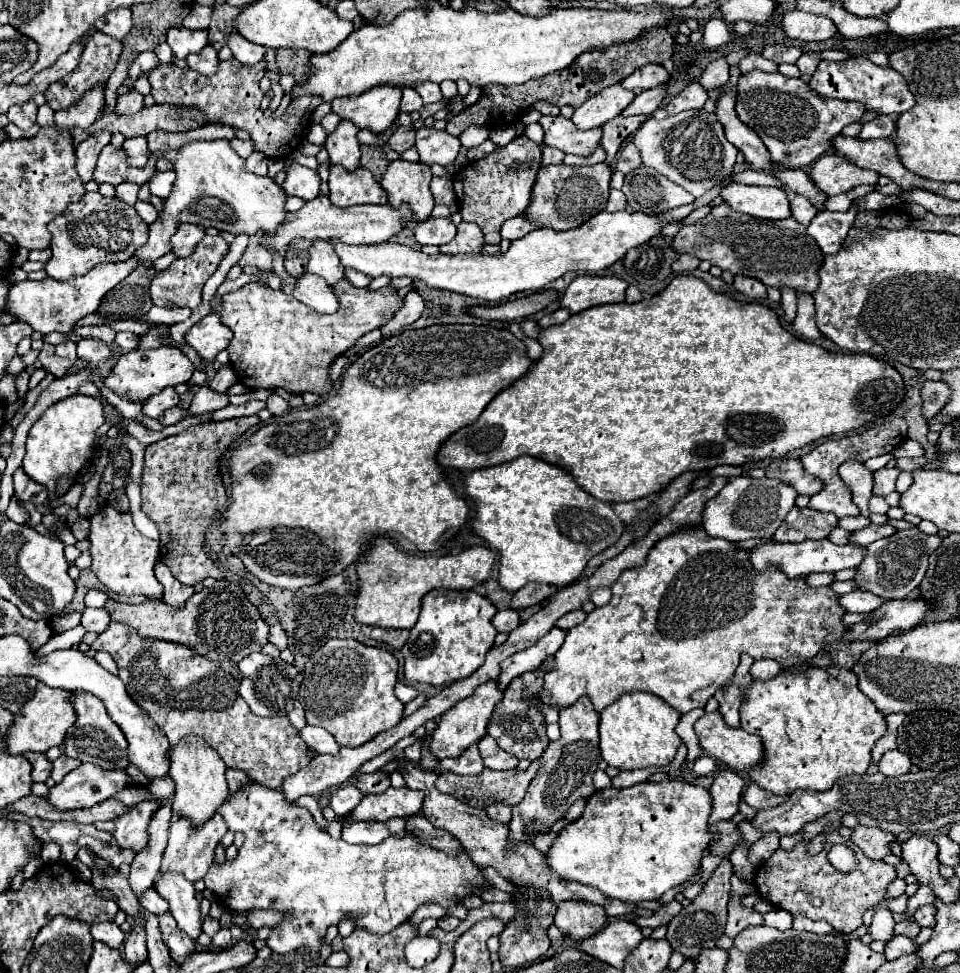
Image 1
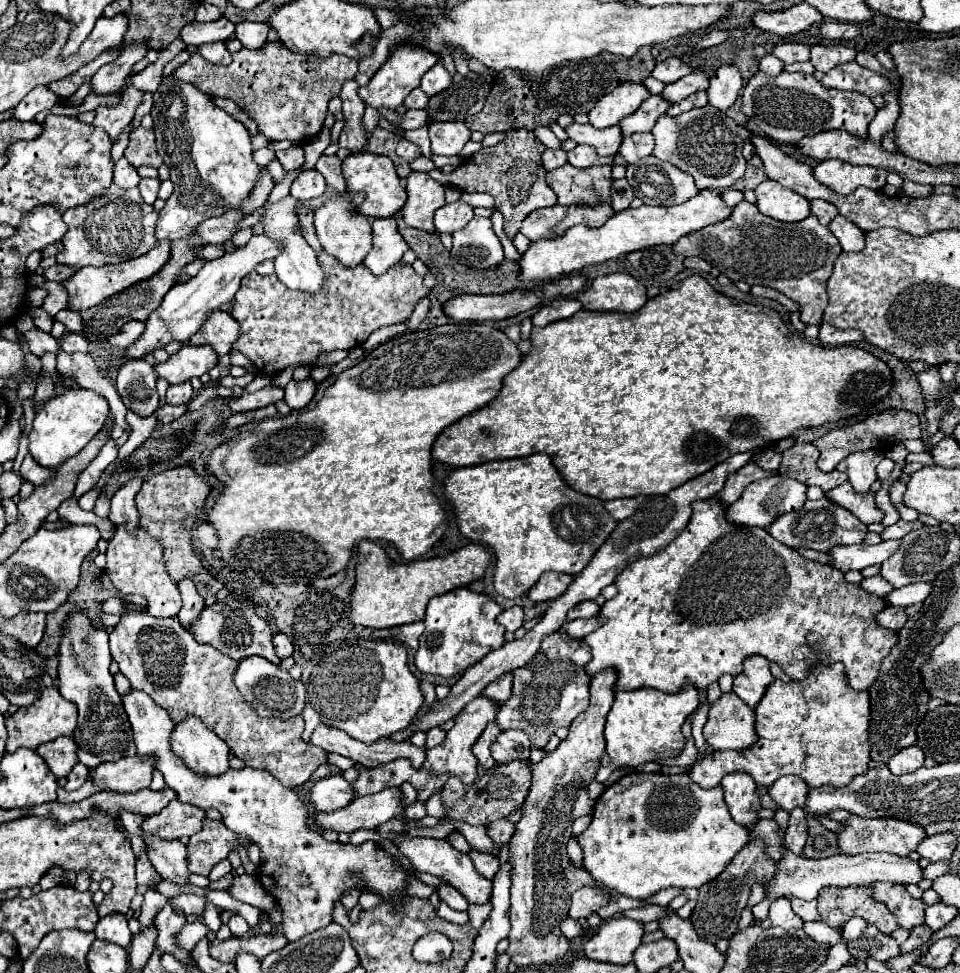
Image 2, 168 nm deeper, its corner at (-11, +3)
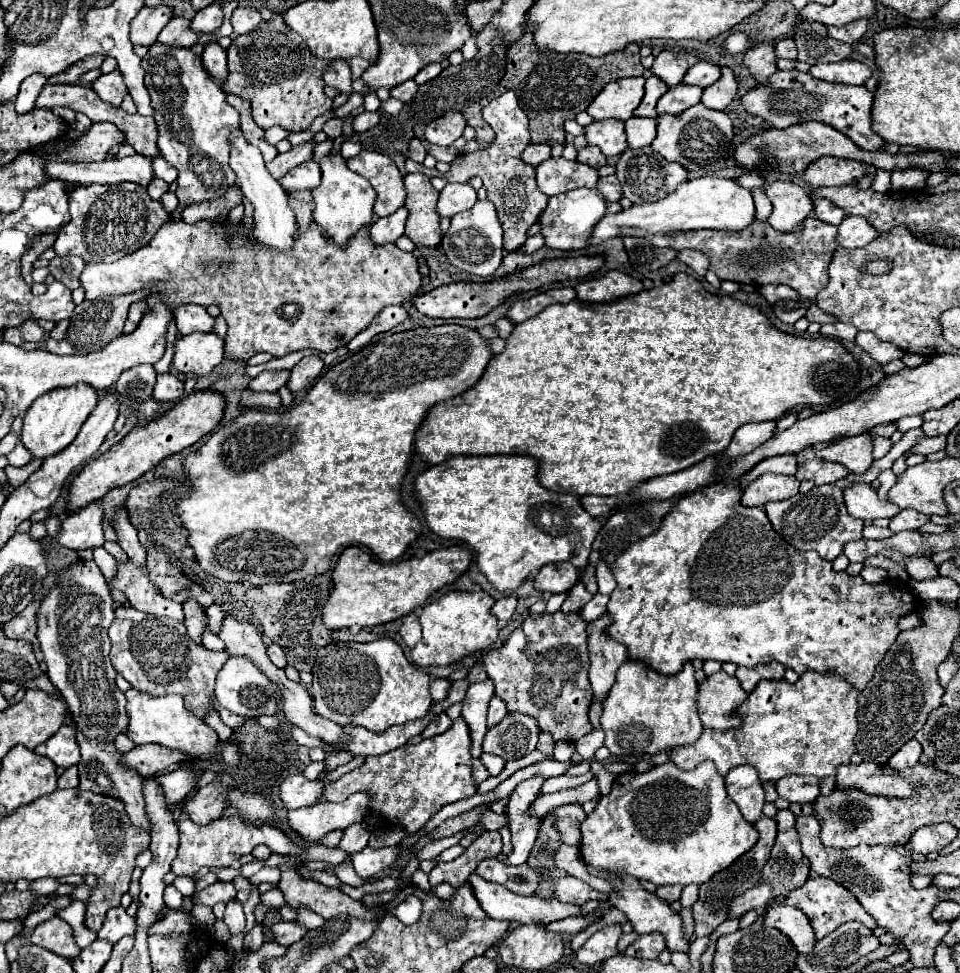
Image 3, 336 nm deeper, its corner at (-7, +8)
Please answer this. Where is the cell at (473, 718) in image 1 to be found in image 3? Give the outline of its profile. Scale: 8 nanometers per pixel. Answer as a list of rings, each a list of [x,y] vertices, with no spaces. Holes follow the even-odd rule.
[[[463,719],[419,745],[403,745],[379,757],[367,757],[365,765],[343,775],[335,783],[327,783],[321,801],[339,803],[347,795],[365,791],[371,795],[371,813],[377,813],[385,823],[405,829],[407,835],[417,833],[443,805],[471,797],[477,793],[477,783],[471,777],[471,737]]]

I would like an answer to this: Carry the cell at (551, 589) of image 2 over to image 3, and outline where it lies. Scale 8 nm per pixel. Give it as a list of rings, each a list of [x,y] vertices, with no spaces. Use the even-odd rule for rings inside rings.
[[[549,563],[541,567],[539,573],[533,577],[535,589],[541,593],[563,593],[569,591],[581,577],[581,571],[571,563]]]

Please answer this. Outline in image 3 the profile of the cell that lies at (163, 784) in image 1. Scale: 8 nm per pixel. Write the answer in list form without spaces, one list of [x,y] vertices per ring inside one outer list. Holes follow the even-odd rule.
[[[177,769],[169,775],[159,777],[159,783],[165,791],[165,799],[169,805],[181,803],[197,787],[195,775],[191,775],[191,771],[183,771],[183,769]]]

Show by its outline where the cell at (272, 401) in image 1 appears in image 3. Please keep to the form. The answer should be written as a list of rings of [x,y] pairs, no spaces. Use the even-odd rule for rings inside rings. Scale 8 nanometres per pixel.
[[[309,355],[303,357],[293,369],[291,369],[291,379],[289,379],[289,389],[299,395],[301,391],[305,391],[323,371],[323,361],[317,355]]]

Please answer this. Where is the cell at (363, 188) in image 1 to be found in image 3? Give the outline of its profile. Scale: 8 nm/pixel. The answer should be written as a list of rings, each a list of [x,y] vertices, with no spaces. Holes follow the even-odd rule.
[[[363,149],[357,157],[349,159],[347,165],[351,171],[365,177],[371,183],[371,187],[377,191],[377,199],[375,199],[377,217],[387,217],[395,209],[403,207],[405,203],[403,177],[391,157]]]

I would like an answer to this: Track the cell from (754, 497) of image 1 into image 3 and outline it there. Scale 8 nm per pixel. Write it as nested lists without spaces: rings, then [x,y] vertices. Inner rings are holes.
[[[765,473],[749,483],[741,503],[745,507],[763,507],[769,501],[783,501],[799,493],[799,481],[789,475]]]

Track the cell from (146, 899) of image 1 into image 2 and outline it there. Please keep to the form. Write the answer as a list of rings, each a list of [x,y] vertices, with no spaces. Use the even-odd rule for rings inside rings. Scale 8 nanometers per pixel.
[[[177,894],[171,898],[171,906],[177,910],[177,912],[183,912],[185,916],[189,914],[203,914],[203,908],[205,908],[205,898],[203,896],[193,896],[193,894]]]

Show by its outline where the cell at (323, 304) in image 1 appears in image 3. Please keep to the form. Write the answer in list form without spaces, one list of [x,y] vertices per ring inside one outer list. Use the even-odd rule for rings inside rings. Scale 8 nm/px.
[[[235,129],[231,133],[231,159],[229,159],[231,169],[237,175],[237,185],[241,187],[243,195],[251,199],[255,207],[255,239],[259,239],[263,245],[277,249],[277,251],[291,251],[293,247],[293,233],[297,229],[297,219],[293,209],[287,203],[287,191],[283,191],[281,183],[269,173],[265,167],[265,161],[261,157],[261,151],[247,143],[241,129]]]

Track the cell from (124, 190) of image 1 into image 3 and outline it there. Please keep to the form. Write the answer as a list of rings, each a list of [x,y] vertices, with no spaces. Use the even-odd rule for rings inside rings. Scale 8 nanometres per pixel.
[[[153,179],[153,181],[149,183],[149,187],[147,187],[151,199],[155,199],[155,201],[159,201],[161,195],[167,193],[167,189],[169,189],[169,183],[165,183],[163,179]]]

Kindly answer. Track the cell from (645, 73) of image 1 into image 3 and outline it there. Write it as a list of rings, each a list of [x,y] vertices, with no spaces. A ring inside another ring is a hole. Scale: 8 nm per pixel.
[[[661,51],[655,57],[651,71],[661,77],[669,87],[675,87],[683,81],[685,73],[697,63],[699,59],[691,53],[675,53],[675,51]]]

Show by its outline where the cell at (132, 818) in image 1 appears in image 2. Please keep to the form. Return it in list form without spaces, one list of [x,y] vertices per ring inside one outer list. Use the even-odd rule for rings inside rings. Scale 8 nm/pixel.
[[[171,800],[161,812],[143,820],[141,832],[149,836],[159,836],[163,840],[177,840],[181,836],[191,836],[199,832],[203,818],[205,810],[183,804],[179,800]]]

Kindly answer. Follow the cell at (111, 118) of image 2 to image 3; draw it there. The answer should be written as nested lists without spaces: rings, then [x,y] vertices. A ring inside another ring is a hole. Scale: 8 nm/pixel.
[[[119,69],[101,75],[95,83],[93,83],[93,91],[107,103],[111,103],[113,107],[119,107],[119,103],[123,101],[123,97],[127,95],[127,87],[123,83],[123,75]]]

